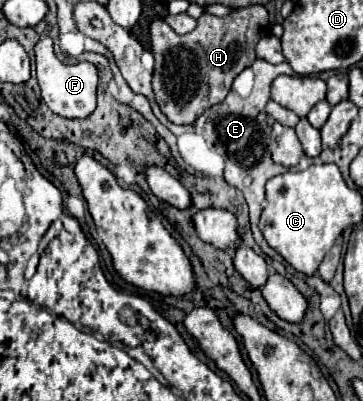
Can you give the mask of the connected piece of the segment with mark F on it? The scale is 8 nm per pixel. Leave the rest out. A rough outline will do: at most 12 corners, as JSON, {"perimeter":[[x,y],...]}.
{"perimeter":[[53,40],[35,46],[41,98],[59,116],[95,110],[97,68],[63,64]]}

